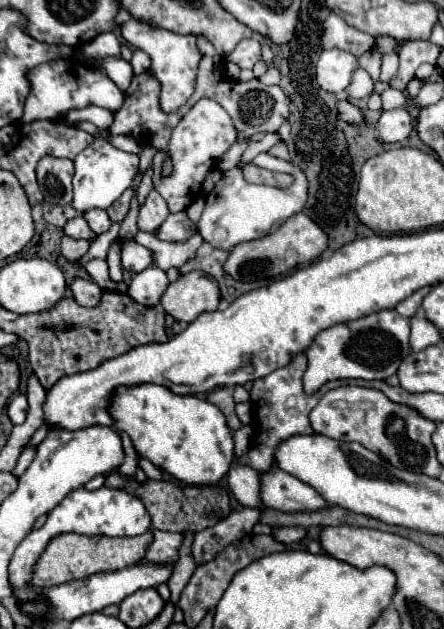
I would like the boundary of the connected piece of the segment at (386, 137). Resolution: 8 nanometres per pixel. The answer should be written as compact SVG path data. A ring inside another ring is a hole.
M409 109L383 111L377 121L377 137L383 143L397 143L407 139L415 131L415 117Z

